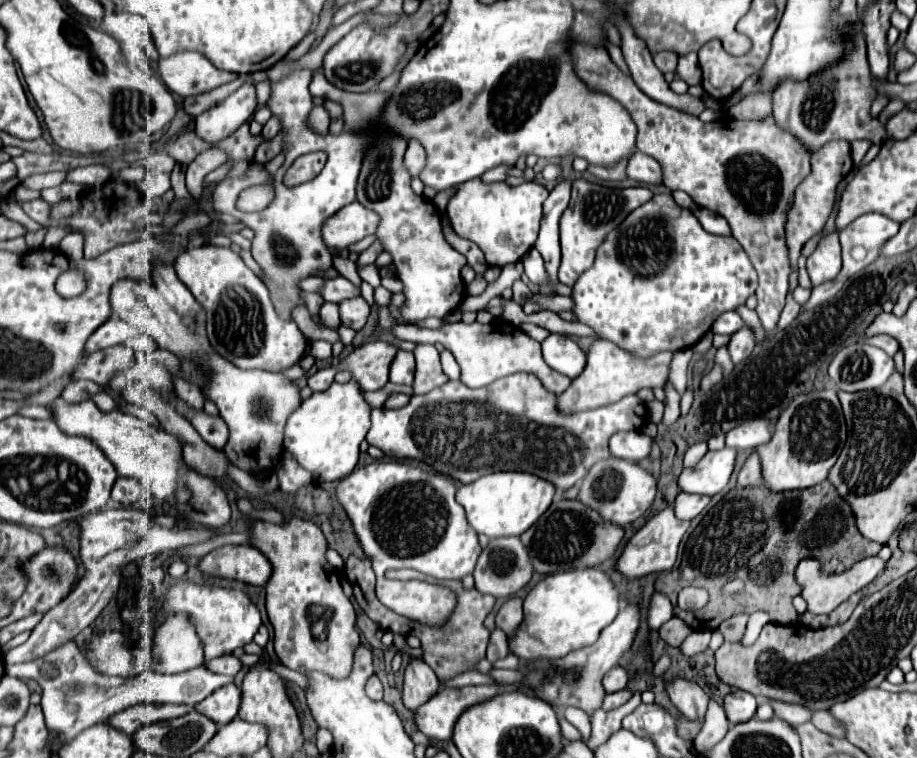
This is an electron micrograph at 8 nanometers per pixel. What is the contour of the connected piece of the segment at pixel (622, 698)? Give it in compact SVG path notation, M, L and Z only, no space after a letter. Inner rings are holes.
M620 690L620 692L614 692L614 694L608 694L604 698L604 710L612 710L612 708L618 708L622 704L626 704L628 700L632 698L632 692L630 690Z

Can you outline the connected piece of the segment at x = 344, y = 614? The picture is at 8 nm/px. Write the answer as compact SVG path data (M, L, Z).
M284 514L286 522L282 526L258 520L252 526L252 544L268 554L266 558L272 562L272 578L266 584L266 612L270 624L274 626L274 650L280 662L296 672L322 672L330 678L348 678L352 672L354 652L360 644L360 634L356 630L356 614L352 602L346 598L340 586L338 572L330 568L324 558L326 552L326 538L322 536L320 528L304 518Z

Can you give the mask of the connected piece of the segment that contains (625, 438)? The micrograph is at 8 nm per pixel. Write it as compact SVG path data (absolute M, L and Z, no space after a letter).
M638 430L618 432L610 438L610 452L612 456L628 462L642 462L652 452L652 438Z

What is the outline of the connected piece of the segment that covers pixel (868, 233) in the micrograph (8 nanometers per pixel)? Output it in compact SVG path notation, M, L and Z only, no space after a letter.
M878 212L864 214L850 222L840 232L844 262L840 278L850 278L852 274L864 270L870 262L874 262L878 258L880 246L898 232L898 226L898 222Z

